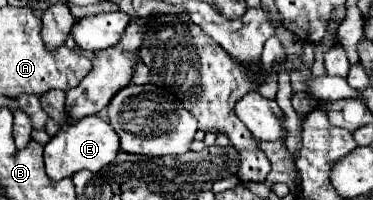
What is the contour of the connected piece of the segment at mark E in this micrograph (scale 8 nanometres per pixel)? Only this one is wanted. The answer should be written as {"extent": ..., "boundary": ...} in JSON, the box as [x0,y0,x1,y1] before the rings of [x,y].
{"extent":[45,116,119,180],"boundary":[[[87,116],[49,140],[49,144],[45,146],[45,170],[51,180],[63,180],[79,170],[99,172],[101,168],[111,164],[117,154],[119,154],[119,136],[111,132],[107,120],[99,116]]]}

